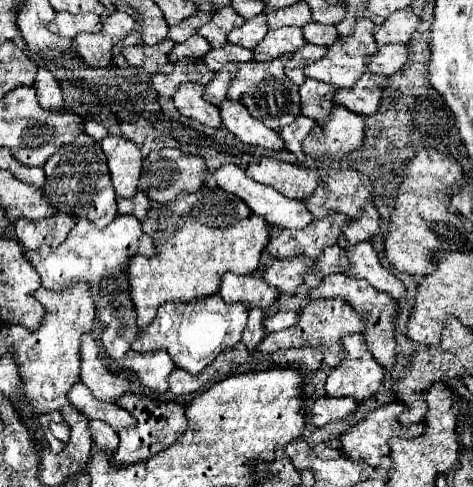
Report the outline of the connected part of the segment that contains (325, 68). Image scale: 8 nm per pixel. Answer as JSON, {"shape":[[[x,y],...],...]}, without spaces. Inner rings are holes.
{"shape":[[[359,18],[357,24],[355,24],[355,32],[353,36],[347,36],[347,38],[339,38],[327,52],[325,58],[317,60],[317,62],[311,62],[307,68],[305,68],[305,76],[309,78],[315,78],[319,82],[325,82],[325,84],[331,84],[331,86],[337,86],[337,88],[353,88],[361,74],[367,72],[367,64],[371,60],[371,56],[377,52],[377,42],[373,38],[375,34],[375,24],[369,20],[369,18]]]}

